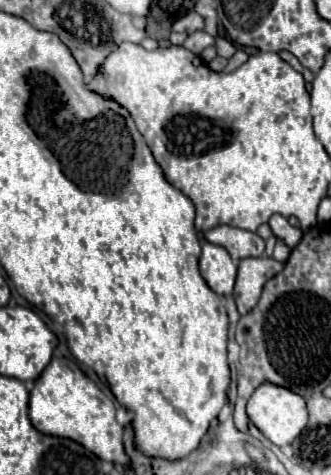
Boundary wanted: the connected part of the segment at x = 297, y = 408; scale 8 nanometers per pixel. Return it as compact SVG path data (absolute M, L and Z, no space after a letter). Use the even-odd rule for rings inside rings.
M263 382L247 402L247 416L265 434L265 438L269 438L277 446L283 446L283 444L291 444L297 438L297 434L301 434L301 430L305 428L307 406L305 406L305 398L291 392L289 388Z

